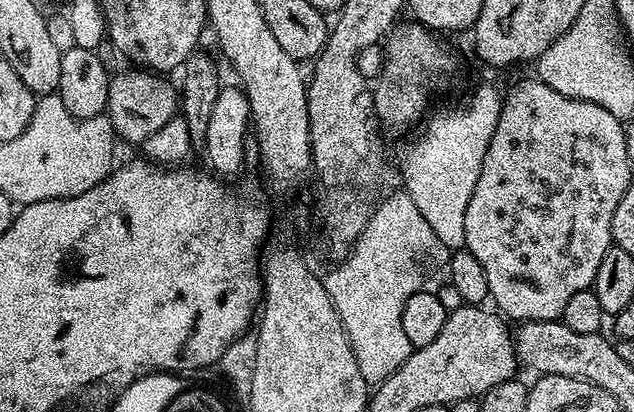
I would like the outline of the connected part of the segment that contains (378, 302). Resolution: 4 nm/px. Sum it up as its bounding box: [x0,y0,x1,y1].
[323,192,439,384]

